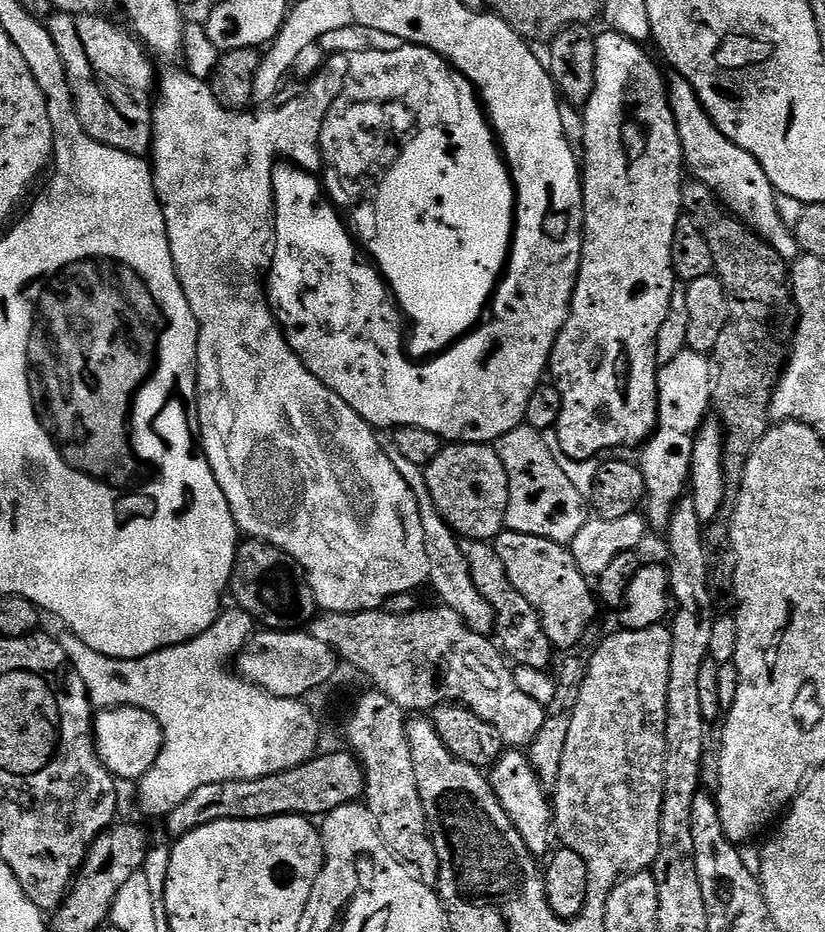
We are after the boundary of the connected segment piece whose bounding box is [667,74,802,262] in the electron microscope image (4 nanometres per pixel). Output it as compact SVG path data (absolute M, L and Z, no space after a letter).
M669 75L667 82L687 171L691 175L693 172L696 175L693 177L699 183L705 184L727 211L748 225L785 262L792 262L792 259L802 252L802 244L792 237L791 230L784 225L784 216L780 213L781 201L770 178L766 178L766 170L762 170L762 166L758 166L756 159L746 154L742 146L730 142L730 138L726 138L722 130L718 130L718 126L712 121L710 114L704 109L702 102L696 97L695 90L690 86L690 82L686 82L684 76Z

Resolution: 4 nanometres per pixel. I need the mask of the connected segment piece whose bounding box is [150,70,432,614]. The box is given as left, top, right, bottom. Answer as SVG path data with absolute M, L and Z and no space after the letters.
M182 70L168 72L165 76L163 73L159 77L159 100L154 110L154 145L150 156L154 167L156 193L164 208L168 240L172 243L176 273L180 276L186 302L190 302L190 310L194 310L194 318L200 327L198 368L202 373L202 411L198 416L198 436L202 441L202 451L214 470L214 478L218 478L218 486L222 486L222 494L226 494L226 502L230 502L237 528L245 537L253 536L261 545L276 548L285 557L289 556L294 563L301 564L312 579L310 588L314 593L315 603L319 607L321 604L325 613L352 614L356 612L356 604L360 608L380 608L387 600L404 596L407 592L429 583L432 562L428 556L422 514L405 479L398 474L394 463L383 452L381 437L376 437L379 435L372 425L365 422L353 408L346 406L346 402L342 402L338 394L318 382L318 378L314 378L310 370L306 370L298 354L294 354L289 346L283 328L277 324L266 291L266 273L273 267L276 258L276 253L272 250L272 215L275 214L275 209L272 206L272 184L268 184L268 176L272 176L272 148L264 148L264 136L256 140L252 118L241 118L237 113L229 112L208 86L205 81Z

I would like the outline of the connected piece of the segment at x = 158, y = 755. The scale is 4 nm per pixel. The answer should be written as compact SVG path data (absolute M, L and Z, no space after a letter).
M104 710L95 717L94 735L96 746L100 749L100 760L108 767L109 772L116 777L117 781L140 780L143 776L148 776L152 772L152 767L156 763L161 763L166 752L164 731L162 726L153 716L147 716L144 712L135 710Z

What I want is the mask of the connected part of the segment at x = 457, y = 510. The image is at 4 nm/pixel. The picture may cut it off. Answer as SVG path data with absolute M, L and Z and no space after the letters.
M476 450L473 456L452 464L441 476L429 479L430 493L438 514L450 525L457 537L468 542L492 542L505 530L508 519L508 504L511 501L510 482L507 480L506 466L501 457L492 450Z

